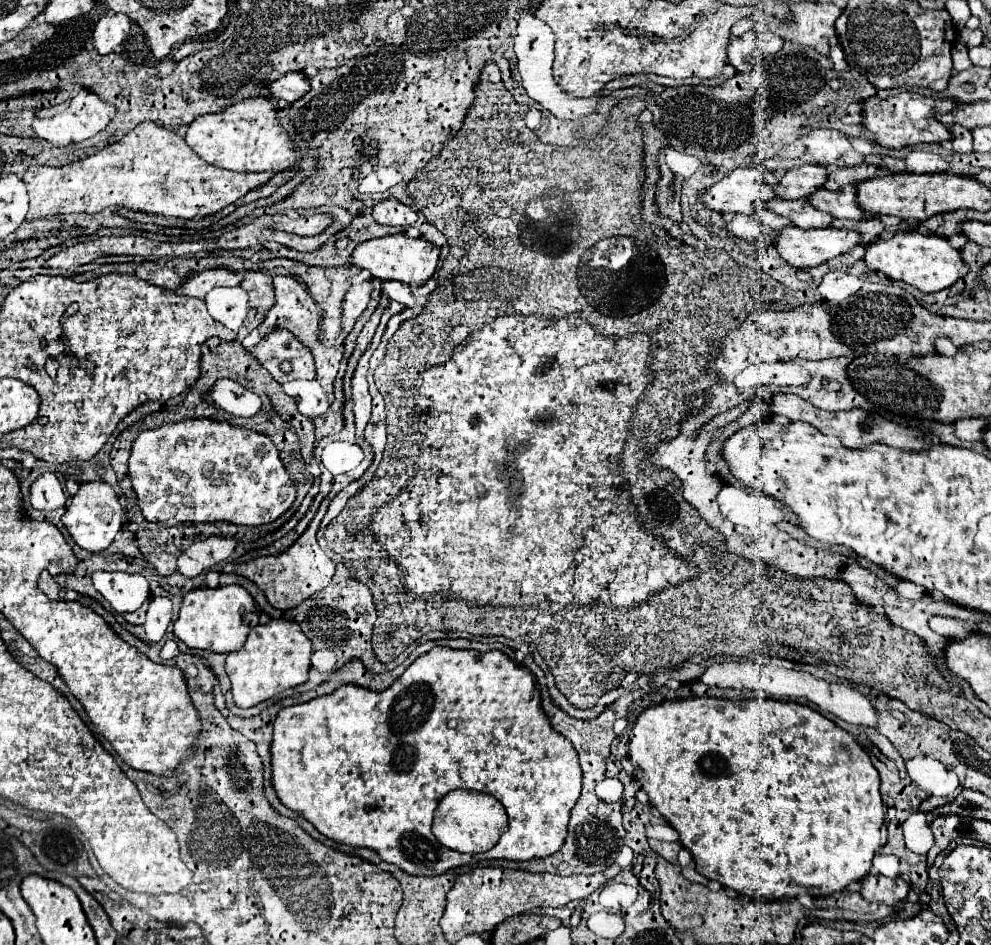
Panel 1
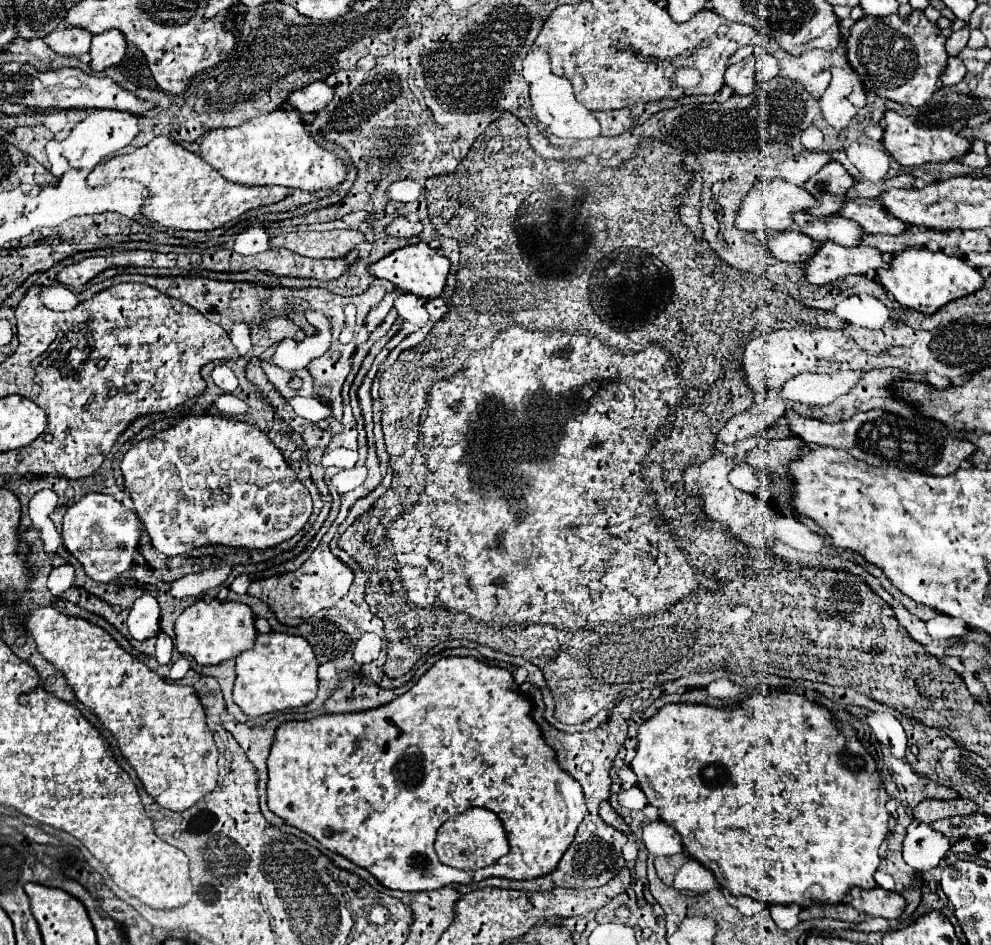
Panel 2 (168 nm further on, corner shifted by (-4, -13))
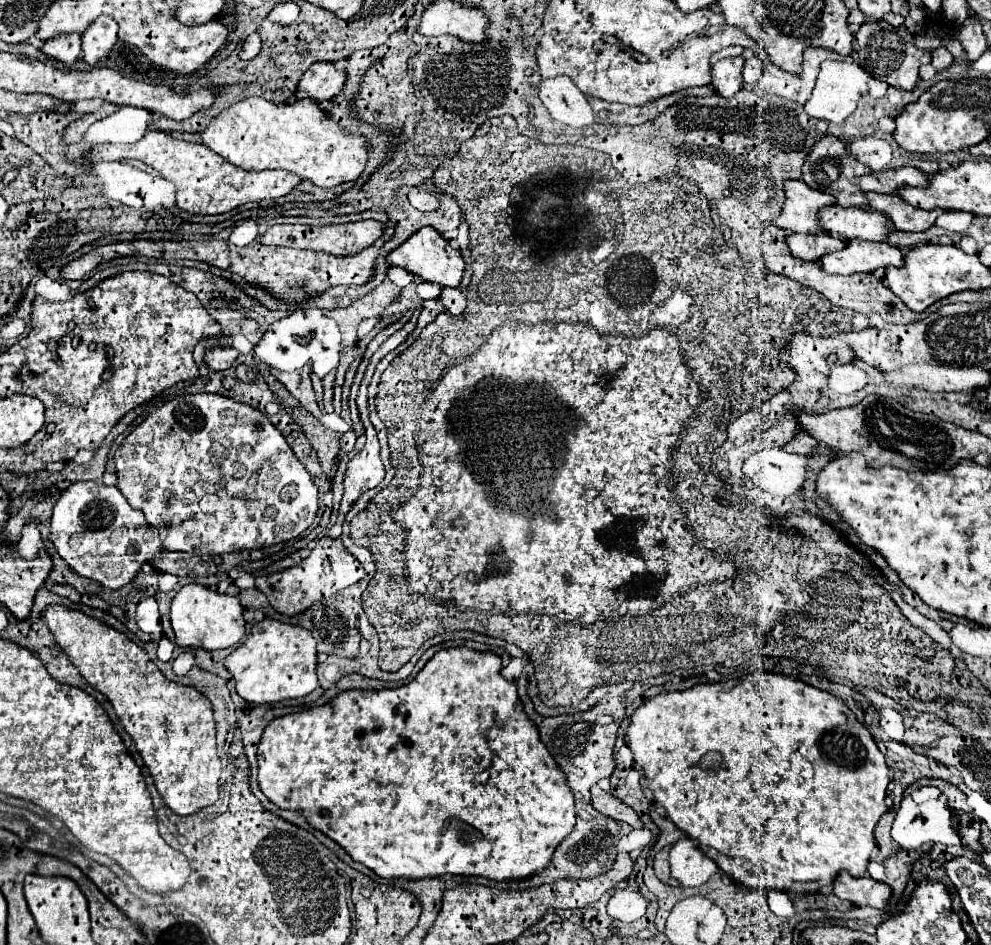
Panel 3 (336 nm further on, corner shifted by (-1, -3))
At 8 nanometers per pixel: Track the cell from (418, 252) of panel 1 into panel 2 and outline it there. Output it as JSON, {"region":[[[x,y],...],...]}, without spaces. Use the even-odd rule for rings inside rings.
{"region":[[[418,242],[418,244],[410,244],[404,248],[398,248],[396,252],[380,258],[378,262],[374,262],[368,272],[376,278],[388,280],[396,286],[398,292],[410,292],[414,296],[422,296],[422,298],[436,298],[440,296],[446,276],[448,276],[448,268],[450,268],[450,260],[440,256],[436,250],[428,248],[428,244]]]}

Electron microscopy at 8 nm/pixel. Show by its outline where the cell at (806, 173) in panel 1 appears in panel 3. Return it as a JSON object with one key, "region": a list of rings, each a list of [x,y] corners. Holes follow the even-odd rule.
{"region":[[[825,136],[821,138],[815,146],[813,152],[809,154],[807,162],[803,164],[803,182],[809,184],[815,190],[821,192],[829,192],[837,198],[839,206],[855,206],[855,208],[865,208],[867,206],[867,198],[865,192],[861,188],[857,188],[855,184],[851,184],[853,178],[869,174],[871,170],[861,164],[851,152],[849,152],[849,144],[843,138],[837,136]]]}

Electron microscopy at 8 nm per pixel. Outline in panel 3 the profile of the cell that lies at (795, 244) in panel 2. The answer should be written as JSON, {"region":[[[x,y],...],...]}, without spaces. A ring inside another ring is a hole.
{"region":[[[821,232],[817,236],[807,236],[807,234],[789,234],[787,244],[791,248],[791,254],[801,260],[809,262],[819,262],[821,256],[845,248],[845,240],[833,238],[827,232]]]}

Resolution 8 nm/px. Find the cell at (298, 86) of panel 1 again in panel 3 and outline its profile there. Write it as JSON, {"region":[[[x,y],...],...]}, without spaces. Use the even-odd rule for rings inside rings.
{"region":[[[315,62],[301,78],[299,90],[323,102],[335,98],[347,82],[347,72],[337,70],[333,62]]]}

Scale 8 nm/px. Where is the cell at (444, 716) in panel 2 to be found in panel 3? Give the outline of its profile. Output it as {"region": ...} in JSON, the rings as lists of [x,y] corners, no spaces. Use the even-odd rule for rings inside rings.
{"region":[[[447,648],[437,652],[425,668],[405,686],[393,690],[347,690],[339,692],[325,706],[315,706],[297,714],[287,714],[271,720],[257,750],[259,760],[259,788],[279,808],[299,812],[315,830],[335,840],[355,862],[365,864],[381,878],[407,878],[421,880],[443,874],[459,876],[483,876],[489,880],[511,880],[527,878],[549,866],[549,860],[561,840],[575,826],[575,798],[567,788],[565,774],[541,744],[537,726],[527,718],[523,704],[517,696],[515,682],[501,676],[501,658],[493,652],[477,652],[471,648]],[[461,824],[471,826],[479,836],[471,842],[465,840]]]}

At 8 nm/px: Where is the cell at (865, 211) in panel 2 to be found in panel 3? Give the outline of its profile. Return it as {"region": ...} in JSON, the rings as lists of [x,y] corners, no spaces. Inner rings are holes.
{"region":[[[869,192],[869,206],[873,210],[883,212],[895,226],[895,230],[903,230],[903,232],[925,232],[927,228],[931,228],[937,220],[937,216],[941,214],[941,210],[921,210],[921,208],[913,208],[911,204],[905,204],[905,200],[901,200],[895,194],[875,194]]]}

